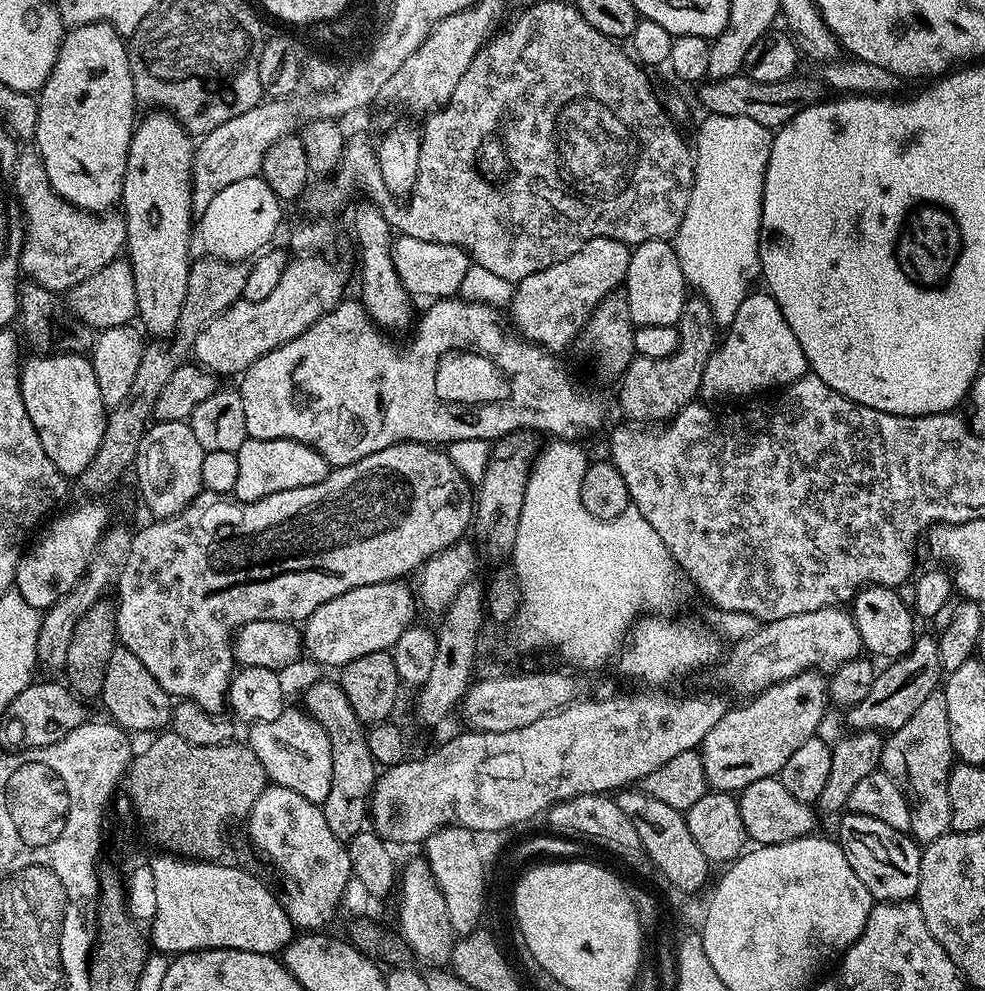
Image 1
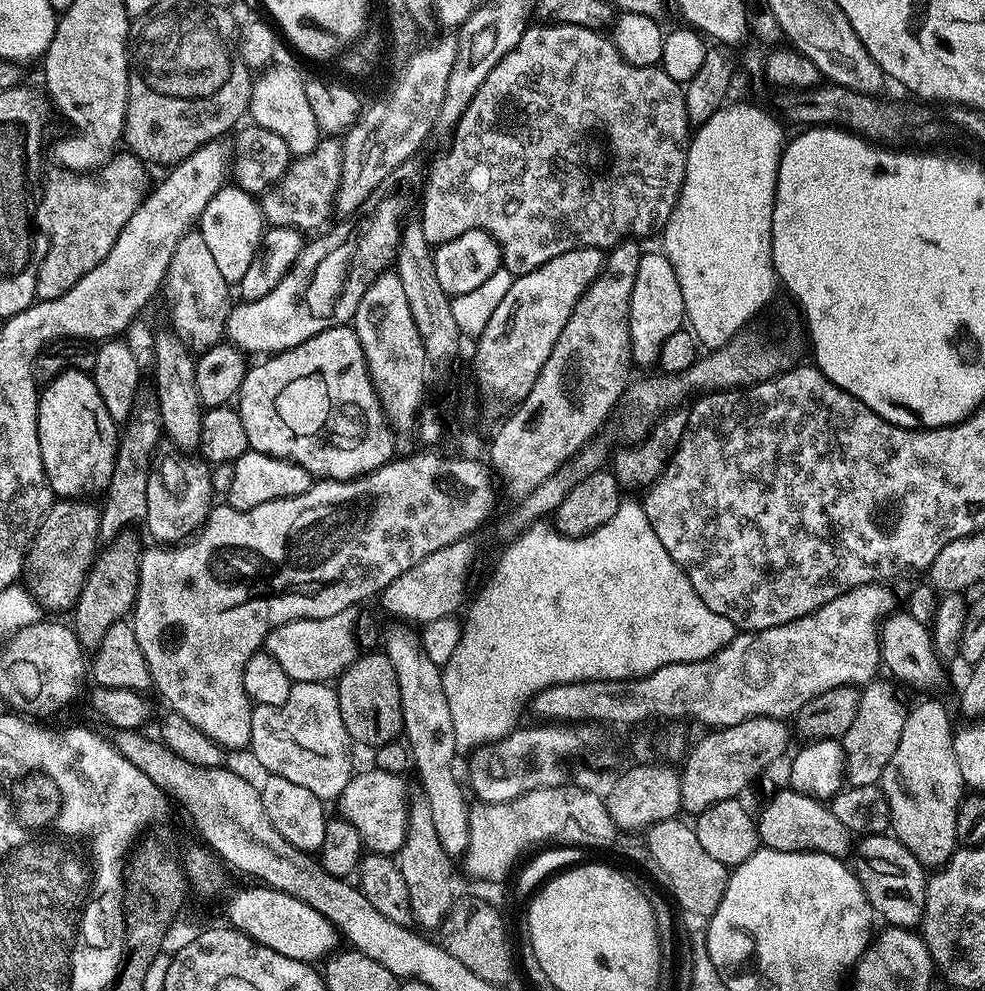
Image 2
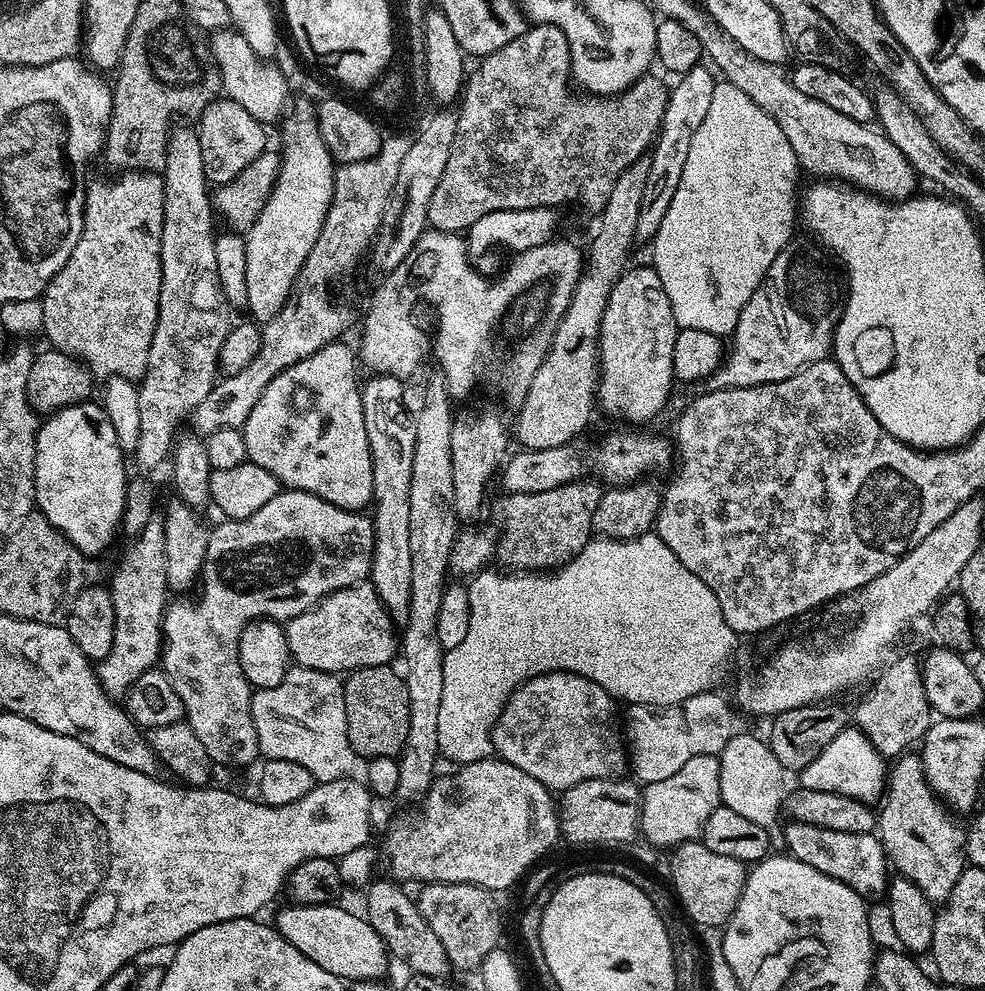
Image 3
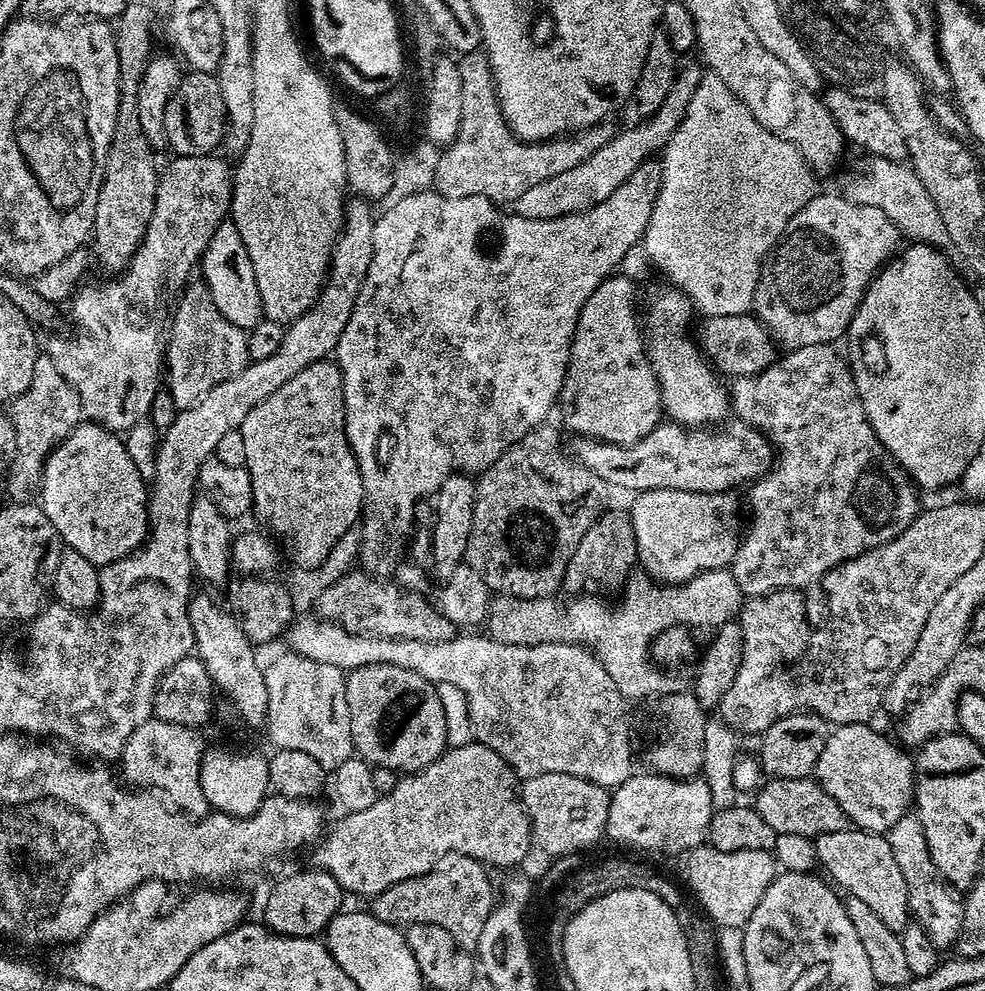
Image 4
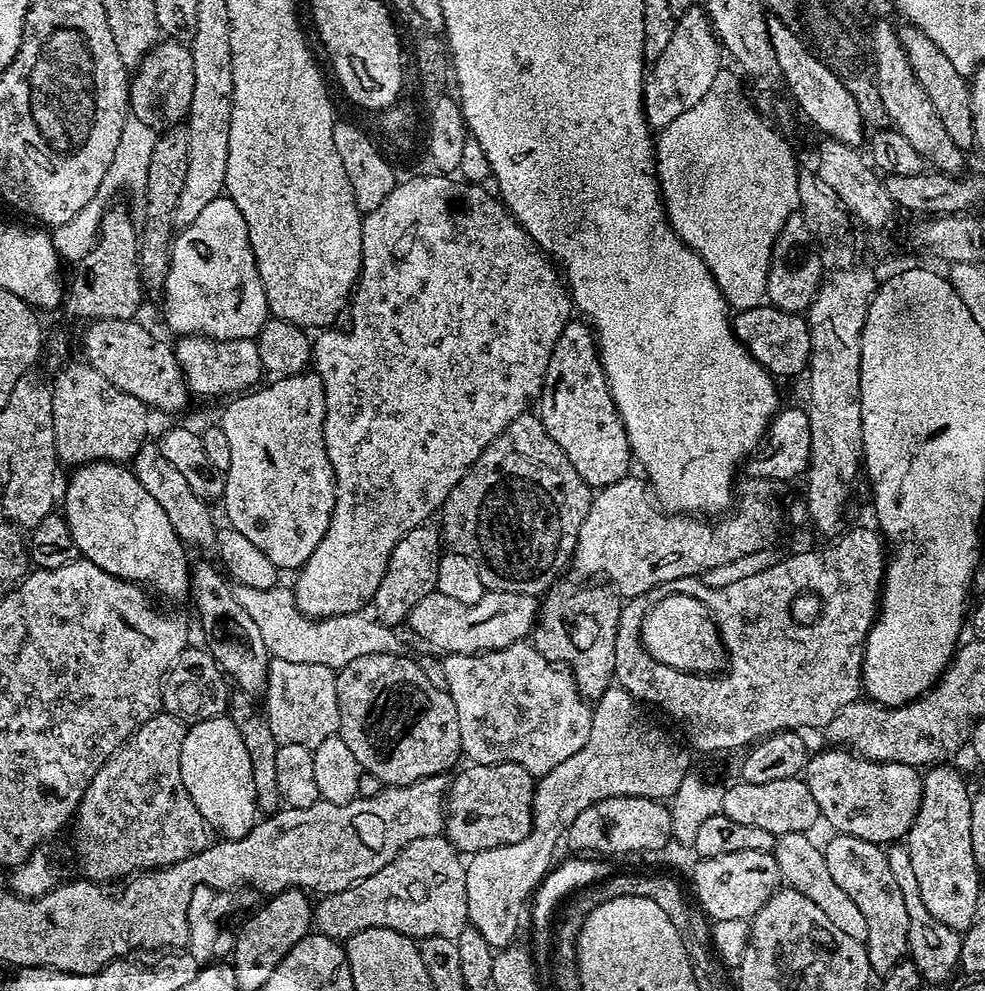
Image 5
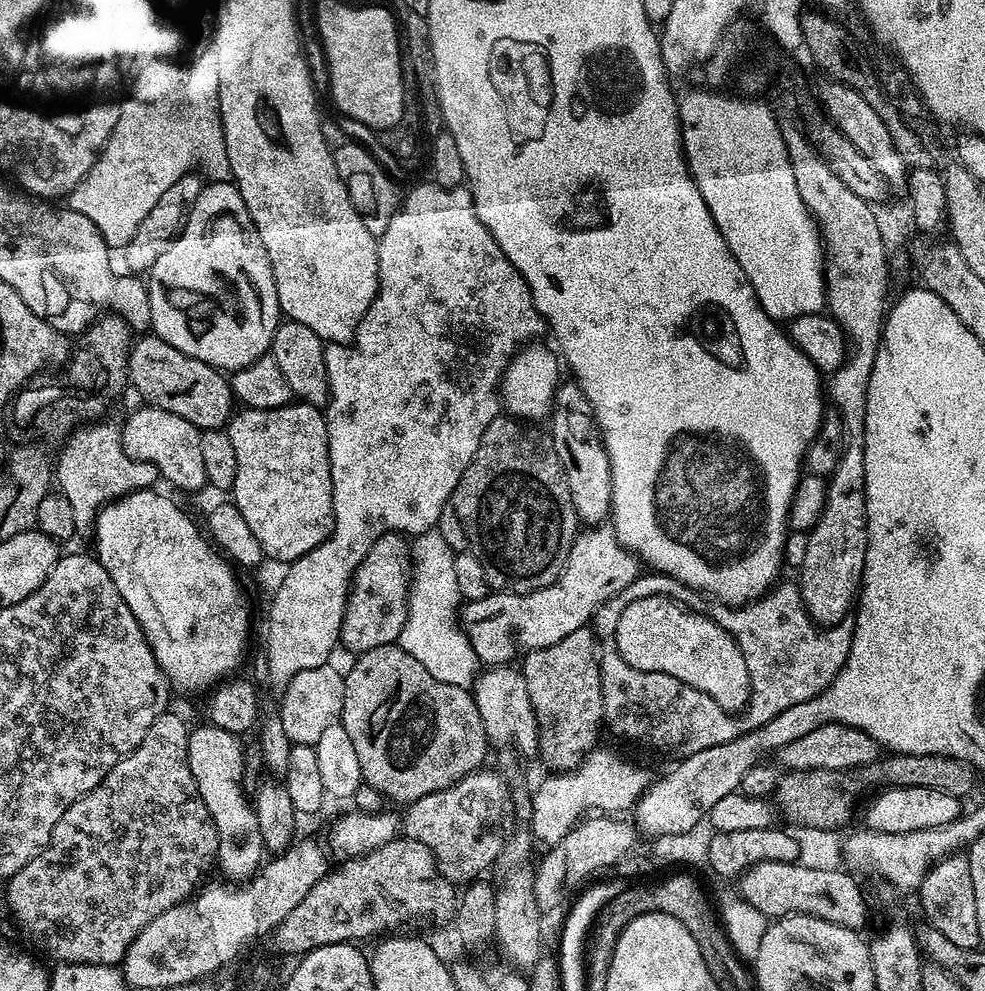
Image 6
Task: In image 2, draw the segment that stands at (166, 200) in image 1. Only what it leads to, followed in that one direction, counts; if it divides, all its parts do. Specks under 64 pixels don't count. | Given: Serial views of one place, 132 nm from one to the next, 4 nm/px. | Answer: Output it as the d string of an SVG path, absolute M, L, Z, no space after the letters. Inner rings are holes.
M169 331L160 332L156 336L156 345L152 348L152 376L156 379L154 408L158 413L163 439L165 441L168 439L173 449L185 454L199 449L202 438L202 418L206 409L198 394L196 360L183 341Z

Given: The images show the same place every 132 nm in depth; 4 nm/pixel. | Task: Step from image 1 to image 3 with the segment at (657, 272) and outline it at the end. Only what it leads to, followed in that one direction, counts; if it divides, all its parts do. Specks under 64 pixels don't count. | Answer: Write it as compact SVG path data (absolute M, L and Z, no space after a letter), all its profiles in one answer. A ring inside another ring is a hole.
M632 266L625 270L606 302L600 323L600 378L596 389L599 411L608 416L621 416L632 424L644 424L667 406L668 395L674 385L672 363L677 331L678 325L670 310L670 298L666 298L662 278L658 278L655 268Z

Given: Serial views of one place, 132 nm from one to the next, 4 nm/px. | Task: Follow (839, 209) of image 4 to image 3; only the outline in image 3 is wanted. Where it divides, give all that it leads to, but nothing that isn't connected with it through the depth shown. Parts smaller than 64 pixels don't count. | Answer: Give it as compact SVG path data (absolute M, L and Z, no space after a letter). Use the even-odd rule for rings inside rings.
M788 243L770 262L764 281L746 302L730 337L732 348L730 344L722 366L706 380L709 389L777 384L814 362L829 359L842 311L842 292L836 289L835 274L824 265L825 253L816 252L815 243L796 243Z

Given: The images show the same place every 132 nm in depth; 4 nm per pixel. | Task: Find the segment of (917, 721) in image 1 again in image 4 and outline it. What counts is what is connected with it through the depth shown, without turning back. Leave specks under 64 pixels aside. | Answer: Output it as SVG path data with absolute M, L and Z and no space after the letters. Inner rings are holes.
M909 814L903 816L892 829L886 833L890 842L890 850L894 850L894 862L898 862L898 870L902 870L902 878L906 878L906 894L908 895L908 911L915 923L926 930L926 938L941 950L951 949L960 937L964 921L964 906L955 900L953 889L938 874L934 862L930 858L930 846L926 846L926 834L922 830L919 816Z

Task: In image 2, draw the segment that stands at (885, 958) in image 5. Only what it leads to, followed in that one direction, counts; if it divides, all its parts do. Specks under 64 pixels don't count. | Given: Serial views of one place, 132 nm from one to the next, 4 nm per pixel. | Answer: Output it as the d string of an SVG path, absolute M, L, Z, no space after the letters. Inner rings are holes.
M791 790L776 792L765 802L764 809L756 816L756 829L760 835L761 845L779 852L817 852L818 854L830 854L844 858L847 857L847 852L849 855L854 848L853 833L849 832L841 822L838 822L825 801L815 800L813 796Z

